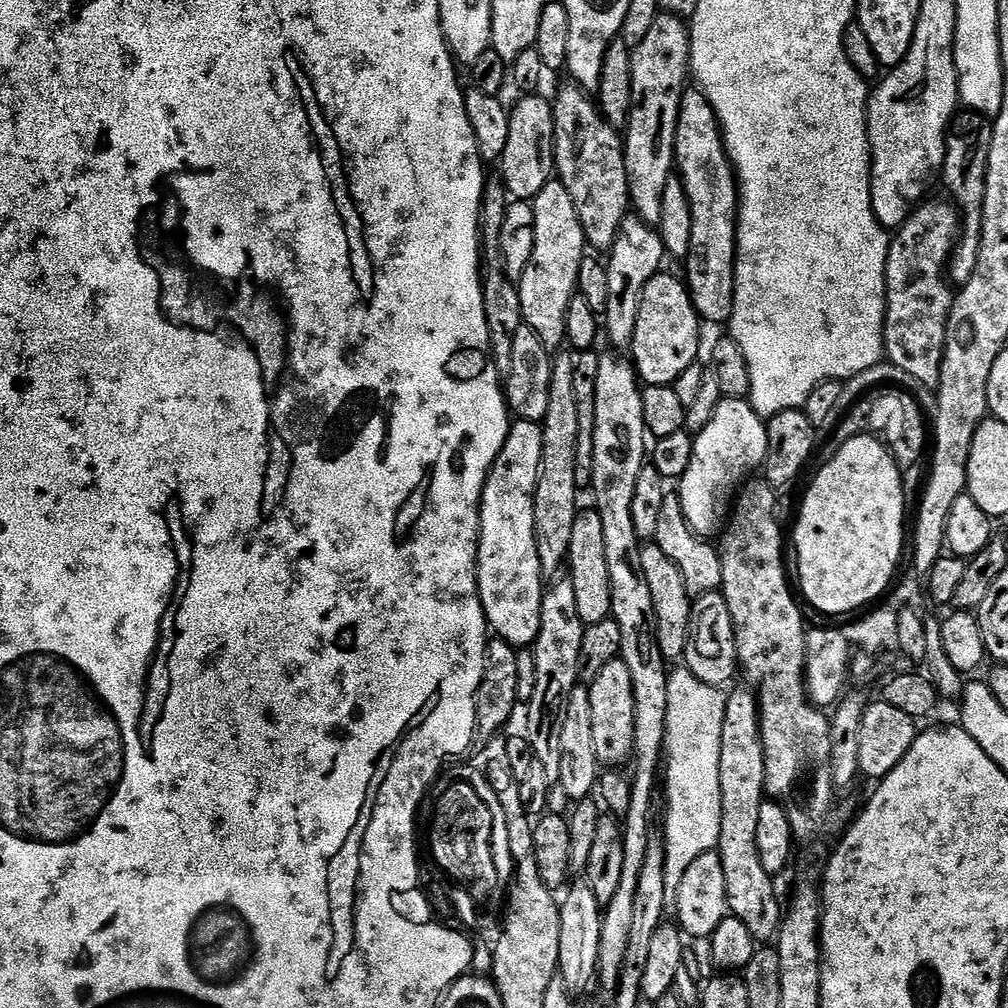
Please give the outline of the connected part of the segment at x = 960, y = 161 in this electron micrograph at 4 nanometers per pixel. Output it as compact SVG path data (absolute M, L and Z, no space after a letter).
M971 110L957 111L948 129L948 151L944 154L942 184L944 180L945 186L952 191L951 199L962 213L962 235L948 265L949 281L956 286L963 286L968 281L970 274L974 274L974 266L978 262L980 231L982 230L982 202L986 186L986 166L990 154L991 134L991 123L981 113Z

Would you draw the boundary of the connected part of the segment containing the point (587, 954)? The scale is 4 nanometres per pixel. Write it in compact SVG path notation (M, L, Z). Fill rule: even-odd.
M584 878L577 879L576 885L563 893L560 905L560 929L558 930L558 978L571 992L573 997L593 987L598 966L598 942L602 938L602 900L599 900L597 889L591 888Z

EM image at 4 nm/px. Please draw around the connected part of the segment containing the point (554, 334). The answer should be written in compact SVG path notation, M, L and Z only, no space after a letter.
M553 178L538 190L538 194L530 201L534 210L534 254L530 254L530 266L522 274L518 282L522 298L522 314L524 323L541 339L549 350L566 340L566 314L570 310L570 302L578 295L576 288L580 284L580 271L584 268L584 227L578 218L578 210L574 206L574 198L570 198L570 190L558 178Z

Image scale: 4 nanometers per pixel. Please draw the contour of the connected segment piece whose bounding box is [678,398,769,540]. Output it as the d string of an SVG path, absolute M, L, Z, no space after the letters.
M725 398L720 401L709 425L695 435L694 442L690 466L678 482L678 495L692 531L708 540L723 531L737 492L752 472L763 467L769 450L768 427L747 399Z

